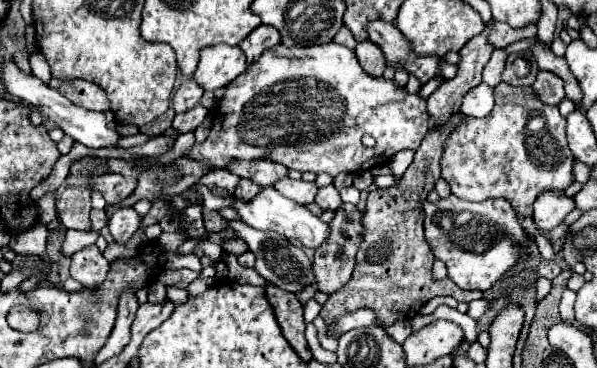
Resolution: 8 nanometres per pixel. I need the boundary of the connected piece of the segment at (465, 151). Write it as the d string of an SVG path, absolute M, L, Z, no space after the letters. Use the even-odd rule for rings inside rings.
M500 82L500 84L498 84L498 86L496 86L496 88L494 88L494 98L496 98L496 104L494 104L494 110L492 110L492 112L490 112L490 114L488 114L488 116L486 116L486 118L464 118L464 120L460 120L460 122L458 122L458 126L456 126L456 128L454 128L454 132L452 132L452 134L450 134L450 136L448 136L448 138L446 138L446 146L444 146L444 152L442 152L442 178L444 178L444 180L446 180L446 182L448 182L448 184L450 184L450 190L452 190L452 194L456 194L456 196L458 196L458 198L466 198L466 200L474 200L474 202L482 202L482 200L486 200L486 198L506 198L506 200L508 200L508 202L510 202L510 204L512 204L512 206L514 206L514 210L516 210L516 212L518 212L518 216L530 216L530 214L532 214L532 204L534 204L534 200L536 200L536 198L538 198L538 194L542 194L542 192L548 192L548 190L566 190L566 188L568 188L568 186L570 186L570 184L572 184L572 182L574 182L574 174L572 174L572 166L574 166L574 154L572 154L572 150L570 150L570 148L568 148L568 142L566 142L566 120L564 120L564 118L562 118L562 116L560 116L560 112L558 112L558 108L556 108L556 106L546 106L546 104L544 104L544 102L540 102L540 98L538 98L538 96L536 96L536 94L534 94L534 90L532 90L532 88L514 88L514 86L506 86L506 82ZM532 120L534 120L534 122L536 122L536 124L540 124L540 126L542 126L542 128L544 128L544 130L542 130L542 128L540 128L540 130L534 130L534 128L530 128L530 124L532 124Z

